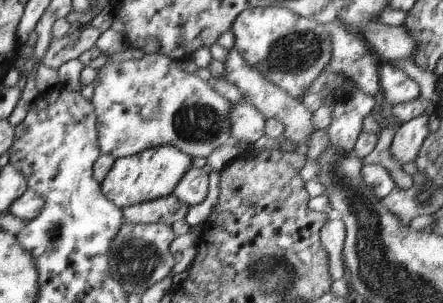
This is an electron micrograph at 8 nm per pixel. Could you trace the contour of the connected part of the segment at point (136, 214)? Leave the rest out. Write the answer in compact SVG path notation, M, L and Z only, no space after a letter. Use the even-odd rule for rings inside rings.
M173 193L153 201L147 201L132 205L131 207L124 207L122 210L122 217L125 222L131 224L137 223L155 223L163 222L165 225L171 225L173 221L182 221L185 219L189 207L179 203L175 199Z

